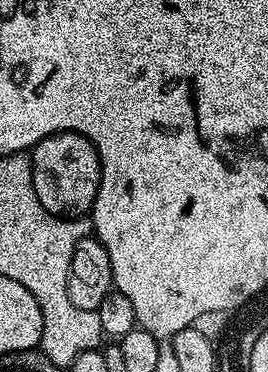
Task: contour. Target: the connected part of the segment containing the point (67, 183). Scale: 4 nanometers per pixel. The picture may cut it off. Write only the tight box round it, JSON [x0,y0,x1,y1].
[29,131,102,217]

